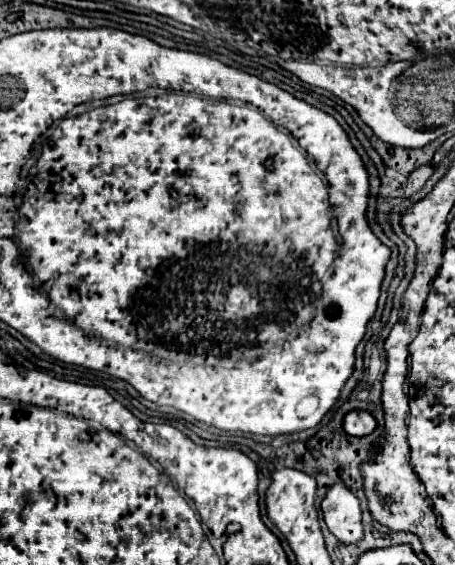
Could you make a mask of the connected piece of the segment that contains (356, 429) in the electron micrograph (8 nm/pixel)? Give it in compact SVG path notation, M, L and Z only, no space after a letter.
M350 411L344 417L344 429L352 437L364 437L376 429L376 419L368 411Z

